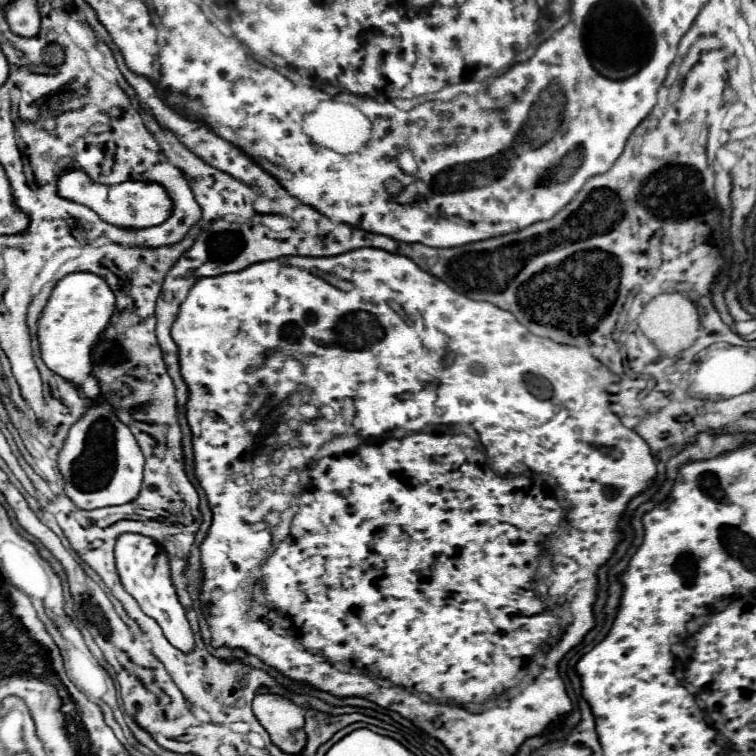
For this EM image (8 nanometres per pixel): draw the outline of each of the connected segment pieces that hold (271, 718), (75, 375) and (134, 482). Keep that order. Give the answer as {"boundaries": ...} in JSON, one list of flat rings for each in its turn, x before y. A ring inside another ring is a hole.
{"boundaries":[[[260,689,256,693,252,709,278,749,288,755,300,755,304,751,308,735,304,731,302,707]],[[70,273,52,291,48,305,44,307,38,321,38,337,42,347,44,363,64,379,76,383,80,393,96,399,98,387,92,379,90,349,96,343,100,331,108,323,114,311,114,293,108,289,104,279,92,273]],[[100,403,90,407,86,415,72,425,68,439,58,455,58,469,66,483,66,495,74,499,80,509,98,509,108,505,122,505,138,497,144,457,130,429,116,419,114,409,106,403]]]}

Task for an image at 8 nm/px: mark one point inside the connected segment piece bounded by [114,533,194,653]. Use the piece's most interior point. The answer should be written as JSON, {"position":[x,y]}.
{"position":[151,587]}

